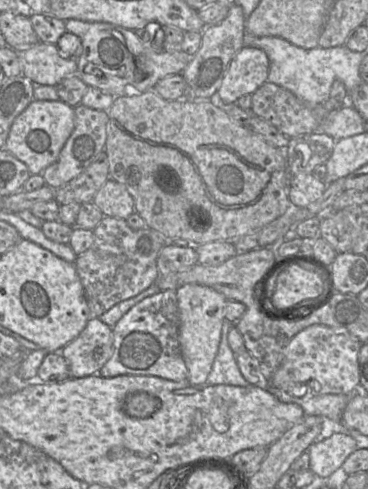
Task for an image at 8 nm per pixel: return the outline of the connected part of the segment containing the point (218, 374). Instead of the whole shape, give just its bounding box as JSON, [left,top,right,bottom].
[206,321,251,387]

